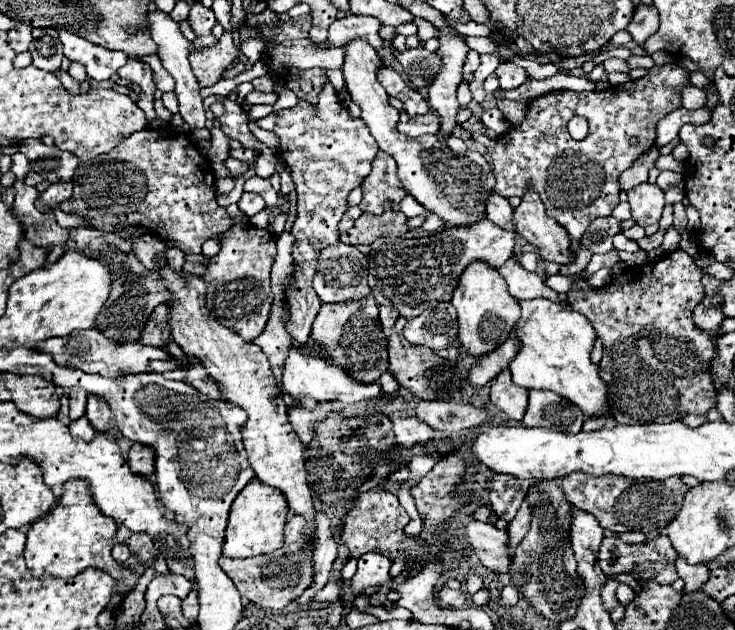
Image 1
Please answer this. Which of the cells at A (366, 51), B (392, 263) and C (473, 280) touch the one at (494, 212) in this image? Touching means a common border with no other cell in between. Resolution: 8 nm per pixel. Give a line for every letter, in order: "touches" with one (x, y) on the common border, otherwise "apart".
A: touches (486, 203)
B: touches (498, 225)
C: apart

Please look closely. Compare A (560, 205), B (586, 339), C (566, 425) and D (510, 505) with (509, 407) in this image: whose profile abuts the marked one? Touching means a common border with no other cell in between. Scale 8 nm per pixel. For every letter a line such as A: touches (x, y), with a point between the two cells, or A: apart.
A: apart
B: touches (513, 382)
C: touches (526, 405)
D: apart

